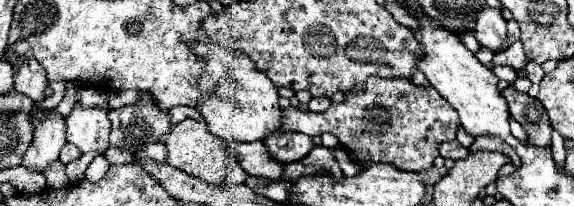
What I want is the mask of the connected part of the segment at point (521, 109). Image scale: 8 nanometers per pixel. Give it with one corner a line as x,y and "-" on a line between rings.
513,85
501,91
507,105
509,115
523,125
527,131
527,145
533,147
549,147
551,145
551,123
547,117
547,111
543,109
539,99
529,97
523,91
517,91

